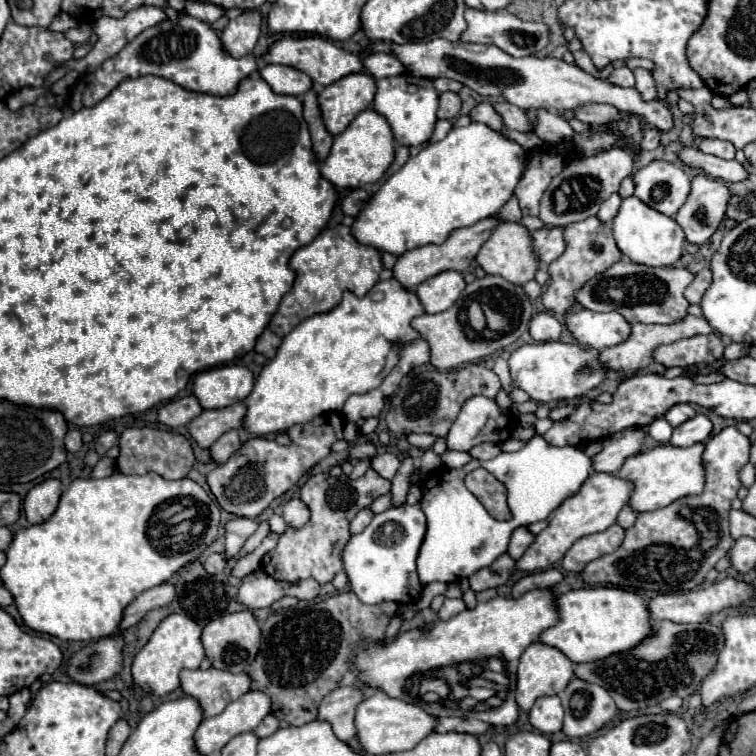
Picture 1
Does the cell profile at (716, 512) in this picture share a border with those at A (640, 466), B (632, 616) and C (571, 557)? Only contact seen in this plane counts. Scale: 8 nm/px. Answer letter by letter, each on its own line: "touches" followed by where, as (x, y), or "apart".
A: touches (689, 495)
B: touches (618, 586)
C: touches (605, 554)

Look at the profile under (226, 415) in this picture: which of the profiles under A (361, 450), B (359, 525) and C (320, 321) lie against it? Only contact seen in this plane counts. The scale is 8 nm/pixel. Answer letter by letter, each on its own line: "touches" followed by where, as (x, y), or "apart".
A: apart
B: apart
C: touches (245, 413)

